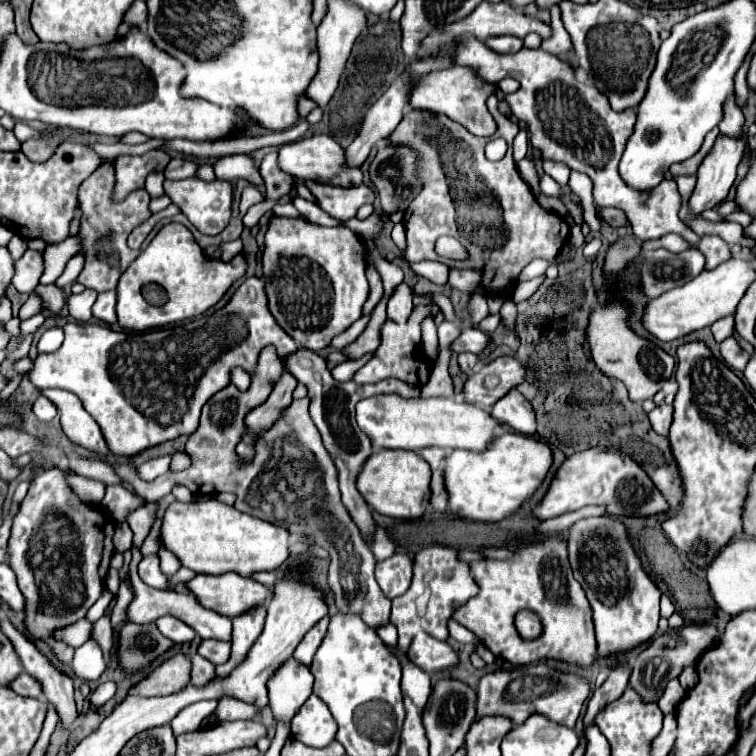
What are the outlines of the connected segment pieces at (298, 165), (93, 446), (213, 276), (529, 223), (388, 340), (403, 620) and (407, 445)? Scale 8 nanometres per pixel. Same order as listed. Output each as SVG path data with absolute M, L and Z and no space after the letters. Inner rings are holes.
M313 135L303 137L293 143L285 143L279 147L277 165L281 171L293 175L295 179L311 179L311 181L331 181L339 187L353 187L359 185L363 179L361 169L351 169L345 163L345 151L327 135Z
M43 389L41 393L57 405L59 417L61 417L61 427L73 443L77 443L93 453L99 453L99 455L109 453L109 447L103 439L101 427L81 407L81 401L73 393L67 393L61 389Z
M169 223L151 241L151 245L139 253L133 267L125 271L117 285L117 317L123 329L147 331L177 323L205 313L219 303L229 287L245 275L247 261L243 255L231 261L207 261L203 249L195 243L191 231L185 225Z
M495 95L487 99L487 109L497 123L497 131L491 137L475 137L463 125L445 115L409 109L387 139L387 143L415 151L415 175L421 181L421 193L405 209L403 219L407 233L407 259L439 261L449 269L475 269L481 273L481 289L487 297L511 295L523 267L531 259L555 259L569 241L569 223L557 213L541 207L517 173L511 145L519 127L497 111L497 103ZM497 137L507 141L509 151L501 161L493 163L485 157L483 149ZM441 235L459 239L469 251L469 259L449 261L437 257L433 247L435 239Z
M427 305L427 307L415 307L415 311L413 311L413 315L409 317L409 323L403 323L403 325L399 325L399 323L393 323L393 321L387 321L385 325L383 325L383 331L381 331L381 345L379 345L379 349L375 351L375 355L371 357L371 361L367 361L353 377L351 377L351 381L355 381L355 383L361 383L361 385L365 385L365 383L379 383L379 381L383 381L383 379L389 379L389 377L393 377L393 379L403 379L403 381L407 381L407 383L417 383L417 385L425 385L427 383L427 379L429 379L429 373L431 373L431 365L429 365L429 361L425 361L423 359L423 355L421 355L421 351L419 351L419 341L421 341L421 321L429 315L429 313L433 313L433 315L437 315L437 311L439 311L439 307L437 305Z
M441 545L421 549L415 557L411 587L407 589L407 593L391 601L391 623L399 631L401 651L407 651L413 635L421 631L445 641L449 635L447 621L451 619L453 611L461 603L465 603L465 599L471 599L473 595L477 595L477 585L473 583L473 577L469 575L469 565L457 559L455 549L441 547Z
M397 393L377 395L377 399L363 399L357 403L357 423L371 439L373 447L381 449L473 449L483 451L493 439L497 421L481 407L457 403L451 397L413 397L405 399Z

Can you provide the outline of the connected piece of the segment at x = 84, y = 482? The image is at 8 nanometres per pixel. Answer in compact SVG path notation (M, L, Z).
M71 471L71 475L67 475L69 479L69 487L73 491L79 493L79 497L83 501L89 501L89 503L101 503L103 495L105 495L105 485L101 481L93 481L93 479L87 479L87 477L81 477L77 475L75 471Z

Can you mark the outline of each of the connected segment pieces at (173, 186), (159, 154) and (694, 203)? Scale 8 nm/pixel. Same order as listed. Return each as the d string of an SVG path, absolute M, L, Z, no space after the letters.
M199 177L181 179L181 181L165 181L167 197L187 215L187 219L197 227L197 231L205 235L221 233L229 219L231 219L231 203L233 203L233 189L229 181L213 181L205 183Z
M150 150L139 156L121 155L115 160L115 189L113 199L123 201L131 191L145 187L149 173L163 171L170 156L161 150Z
M743 133L737 137L719 135L715 139L713 149L703 159L697 171L697 185L693 189L689 209L699 215L705 209L717 207L729 193L737 167L745 155L745 139Z

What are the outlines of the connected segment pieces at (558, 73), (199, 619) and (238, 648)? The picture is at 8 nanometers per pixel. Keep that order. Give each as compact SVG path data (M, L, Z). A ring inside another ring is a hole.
M471 35L455 37L455 45L457 49L453 53L453 63L475 69L475 75L479 79L499 83L505 77L513 77L521 83L519 91L507 95L507 103L513 115L519 121L527 123L531 145L541 151L543 159L563 161L569 169L585 173L593 183L593 199L597 207L621 209L641 241L661 239L667 233L677 233L693 249L697 249L699 235L685 227L685 223L681 223L677 215L681 207L681 195L677 191L675 179L663 179L651 191L649 199L641 203L641 193L627 187L625 181L619 177L617 165L635 127L633 109L621 113L613 111L605 95L601 95L595 87L589 87L575 79L575 71L571 65L541 49L523 47L515 55L499 55Z
M132 546L132 560L129 564L131 572L131 581L133 581L133 589L135 589L135 597L133 601L129 603L129 609L127 609L127 617L129 621L133 623L153 623L157 617L163 617L163 615L173 615L173 617L179 617L181 621L185 621L189 627L193 627L201 639L217 639L217 641L227 641L231 643L231 619L225 617L225 615L217 615L215 611L209 611L205 607L201 607L193 595L189 593L175 593L175 591L159 591L159 589L153 589L153 587L147 587L145 583L141 583L139 575L137 575L137 566L142 555L140 550Z
M257 605L237 617L233 617L233 651L227 663L217 665L217 675L229 675L237 663L241 663L241 657L245 657L245 651L255 643L255 639L261 635L265 623L265 605Z

